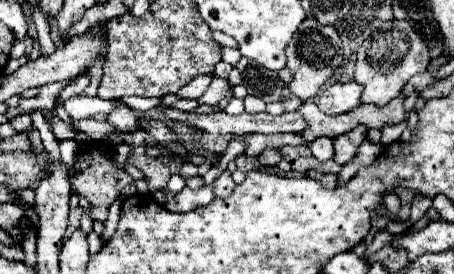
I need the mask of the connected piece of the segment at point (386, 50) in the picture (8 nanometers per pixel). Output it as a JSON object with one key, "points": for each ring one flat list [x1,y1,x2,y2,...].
{"points":[[389,20,383,22,379,30,375,30,359,48,357,60,355,60,355,82,361,84,363,90,363,102,385,106,393,98,397,98,403,90,403,86,409,82,413,74,425,72,427,64,431,60,429,46,425,40,413,30,413,26,405,20]]}

